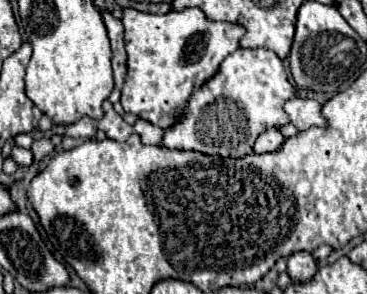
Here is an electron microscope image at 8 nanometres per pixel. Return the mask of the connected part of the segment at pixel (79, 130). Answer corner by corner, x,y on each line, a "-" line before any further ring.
82,117
78,123
62,127
62,125
54,125
52,131
56,135
70,135
70,137
94,137
96,135
96,121
90,117

